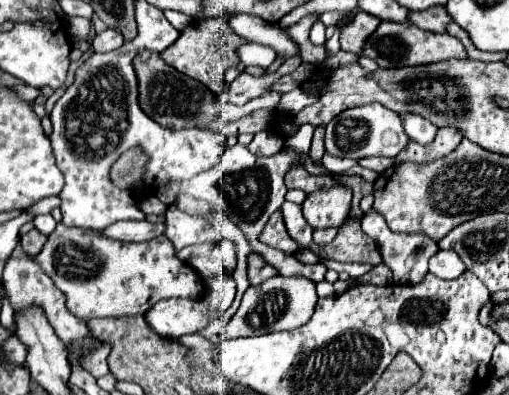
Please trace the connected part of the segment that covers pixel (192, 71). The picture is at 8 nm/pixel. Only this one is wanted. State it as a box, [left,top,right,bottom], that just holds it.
[162,17,248,97]

